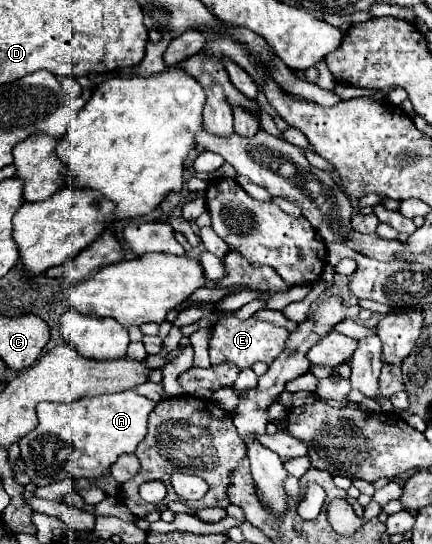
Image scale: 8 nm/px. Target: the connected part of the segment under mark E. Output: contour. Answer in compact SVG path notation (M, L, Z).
M223 316L217 326L211 330L211 344L209 344L209 354L211 354L211 364L221 364L221 362L235 362L239 368L251 368L257 360L271 364L285 348L289 332L285 328L277 328L269 322L263 320L237 320L235 316Z

